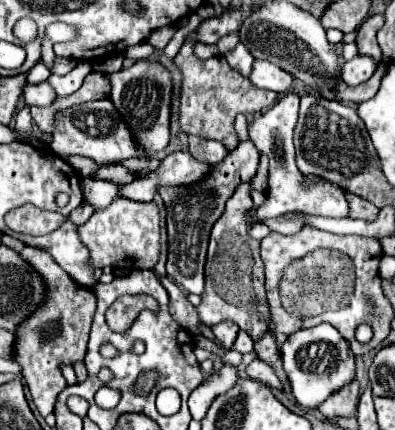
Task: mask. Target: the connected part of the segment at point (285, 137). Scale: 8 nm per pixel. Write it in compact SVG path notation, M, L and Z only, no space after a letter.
M287 93L267 113L263 113L259 119L253 119L253 123L249 125L249 137L255 141L259 151L269 157L269 193L267 203L257 209L257 217L279 217L283 215L283 211L303 211L323 217L347 217L347 201L339 187L335 187L333 183L319 183L311 189L304 189L302 186L303 175L295 165L293 141L299 117L299 98L295 93Z

